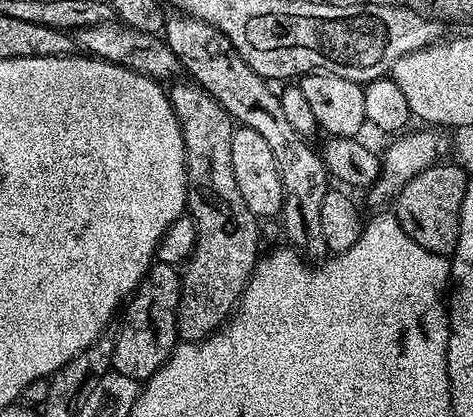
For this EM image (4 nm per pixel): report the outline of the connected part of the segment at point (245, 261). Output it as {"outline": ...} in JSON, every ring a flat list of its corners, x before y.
{"outline":[[194,83,187,85,172,84,169,89,171,106,181,123,181,131,185,139,185,155,187,156,187,204,189,216,197,227,197,243,191,257,181,269,183,282,179,296,179,310,177,311,178,340,203,341,206,337,216,333,219,326,230,318,235,307,243,295,243,288,255,270,255,262,261,256,259,249,260,218,245,207,245,199,241,199,241,191,237,191,237,178,233,176,233,135,236,126,230,115,205,91]]}

